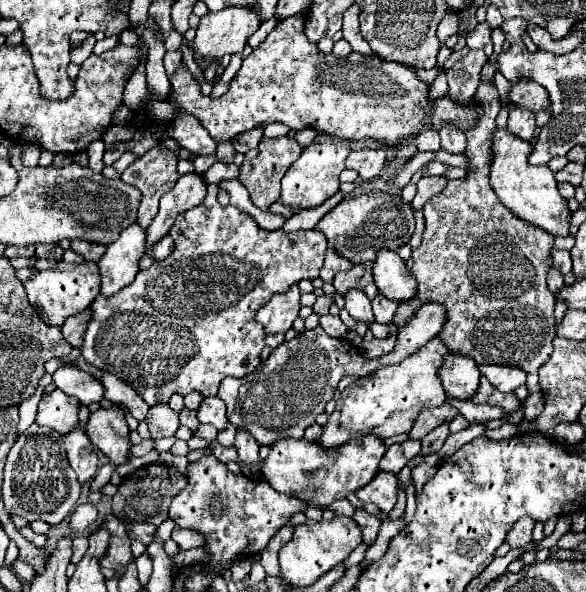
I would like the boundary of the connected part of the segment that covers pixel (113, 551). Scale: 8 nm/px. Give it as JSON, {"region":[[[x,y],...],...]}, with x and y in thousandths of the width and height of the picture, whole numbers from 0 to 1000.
{"region":[[[183,870],[176,887],[189,897],[189,917],[186,917],[186,927],[183,927],[172,954],[210,971],[217,965],[217,958],[230,948],[230,941],[224,934],[224,910],[220,910],[210,883],[196,870]]]}

